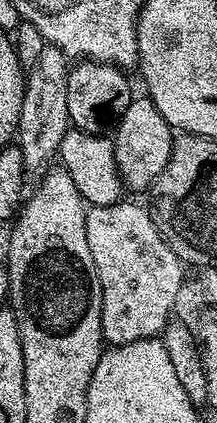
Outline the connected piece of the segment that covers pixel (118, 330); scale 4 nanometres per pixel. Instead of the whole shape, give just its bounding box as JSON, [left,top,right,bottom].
[85,201,185,346]

